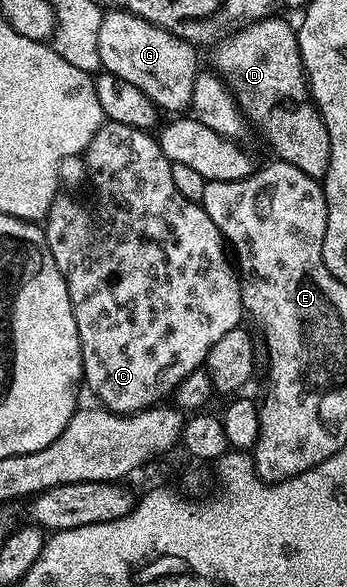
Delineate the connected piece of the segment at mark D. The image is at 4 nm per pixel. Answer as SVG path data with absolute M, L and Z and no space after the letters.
M276 18L245 22L236 29L241 31L215 40L210 67L228 88L241 116L247 122L249 119L272 146L276 154L273 156L320 181L328 172L330 137L320 110L310 98L308 76L304 74L293 24L291 27L286 20Z

